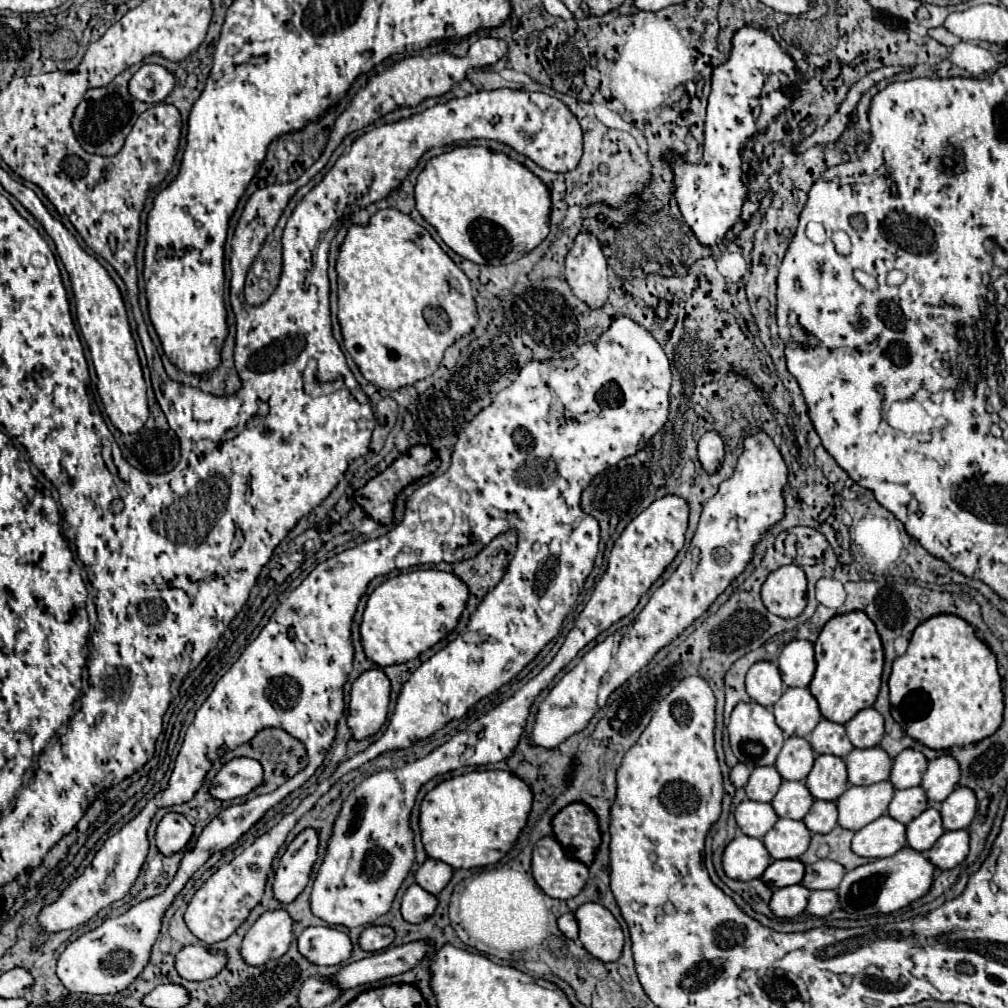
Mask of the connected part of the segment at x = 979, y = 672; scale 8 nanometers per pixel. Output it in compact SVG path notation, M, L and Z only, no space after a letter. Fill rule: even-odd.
M933 615L913 631L907 651L893 661L889 689L893 719L909 737L931 749L977 743L993 735L1003 721L997 657L957 615Z

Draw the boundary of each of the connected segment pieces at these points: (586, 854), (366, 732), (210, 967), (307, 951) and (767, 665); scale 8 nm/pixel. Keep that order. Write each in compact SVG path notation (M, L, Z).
M571 803L553 819L553 831L565 853L573 859L591 865L601 845L601 831L597 815L585 803Z
M369 669L355 679L347 715L355 739L365 739L381 729L389 711L389 693L391 683L381 669Z
M189 945L179 951L175 967L179 975L189 981L205 981L217 975L225 963L225 951L211 951L205 945Z
M307 927L299 935L299 951L315 965L339 965L351 957L353 945L347 933L335 927Z
M757 661L747 673L747 693L753 701L771 707L783 695L785 687L781 681L779 667L775 661Z

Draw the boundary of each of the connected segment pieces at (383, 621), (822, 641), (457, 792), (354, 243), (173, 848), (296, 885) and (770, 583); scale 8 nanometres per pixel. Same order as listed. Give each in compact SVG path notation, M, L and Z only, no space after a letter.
M417 569L383 581L369 597L361 623L367 659L379 667L407 663L447 637L467 605L469 587L455 575L437 569Z
M851 611L829 619L815 643L815 659L817 671L809 683L809 689L825 719L847 723L857 711L875 703L881 687L885 653L875 623L863 611Z
M471 771L451 777L429 791L421 803L419 823L425 851L453 869L493 865L513 849L527 825L531 805L531 787L509 771Z
M397 209L377 211L367 225L353 225L341 245L339 273L339 323L343 341L363 377L387 391L413 385L433 375L447 347L469 335L477 325L477 305L469 277L451 261L427 229Z
M167 813L157 827L155 839L163 855L173 855L187 845L191 835L193 835L193 825L187 821L185 815Z
M303 829L287 847L279 861L279 869L275 873L273 893L275 899L281 903L291 903L309 883L309 873L317 861L317 845L319 845L319 831L317 829Z
M785 565L777 571L771 571L761 585L761 599L769 613L791 619L797 617L805 605L807 593L807 579L803 569L797 565Z

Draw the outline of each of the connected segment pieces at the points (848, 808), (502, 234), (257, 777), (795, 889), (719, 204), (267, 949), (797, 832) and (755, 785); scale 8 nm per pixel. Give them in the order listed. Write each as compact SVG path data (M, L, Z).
M889 781L873 783L873 787L847 787L847 791L837 799L839 825L859 831L887 813L893 795L895 787Z
M457 147L433 157L415 185L417 209L463 259L507 265L533 251L549 235L549 187L519 161L487 147Z
M237 757L225 763L221 771L215 775L211 795L221 801L243 797L251 793L257 785L261 785L261 779L263 779L263 767L261 763L257 763L257 759Z
M789 885L789 887L781 887L781 889L773 889L769 907L777 917L793 919L795 915L799 915L807 909L809 895L811 895L811 891L803 885Z
M743 25L741 29L735 31L729 59L713 69L711 95L708 97L705 118L705 126L711 128L704 130L703 161L699 165L675 163L675 153L671 153L671 169L675 173L675 183L677 183L675 197L685 223L691 227L691 231L695 233L701 245L717 247L723 241L725 233L739 221L741 207L747 201L747 187L741 181L741 149L753 135L765 133L767 125L789 107L795 95L793 85L799 81L801 75L797 75L797 67L793 59L781 49L781 45L773 39L773 35L767 29Z
M285 909L265 911L247 931L241 955L249 965L263 965L285 955L293 941L293 919Z
M779 819L763 837L763 843L773 859L799 859L811 841L811 831L803 821Z
M775 765L755 767L751 771L749 783L745 785L747 797L753 799L753 801L765 801L765 803L769 803L773 799L773 795L777 793L781 781L783 779L781 779L781 775L779 775L779 771L777 771Z

